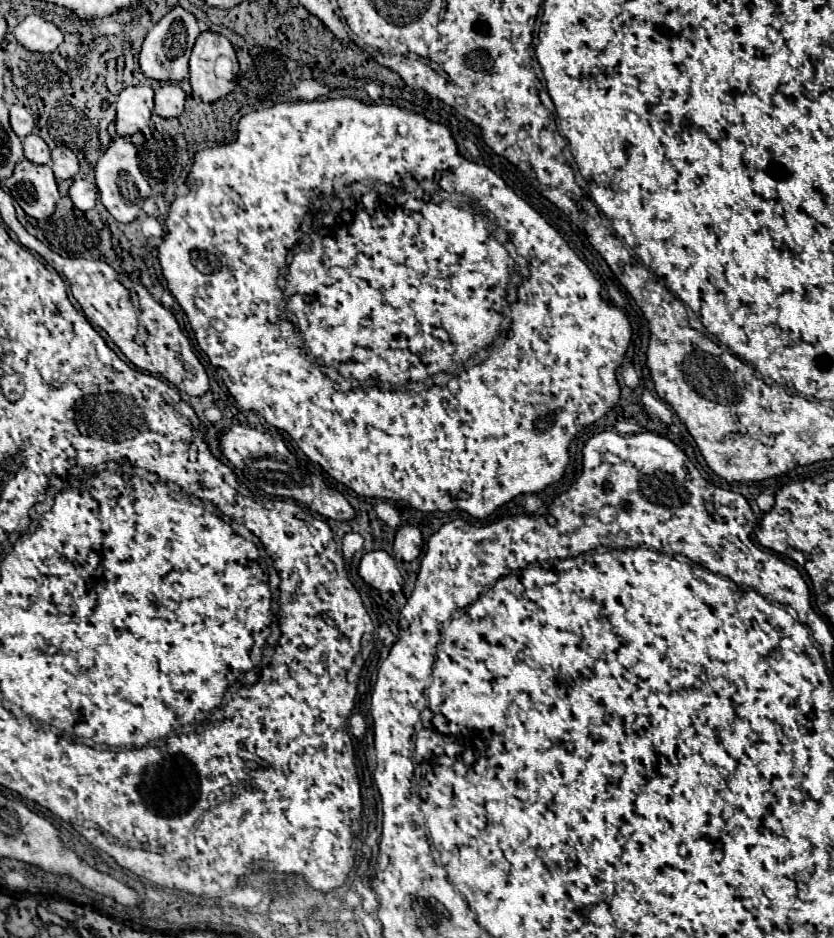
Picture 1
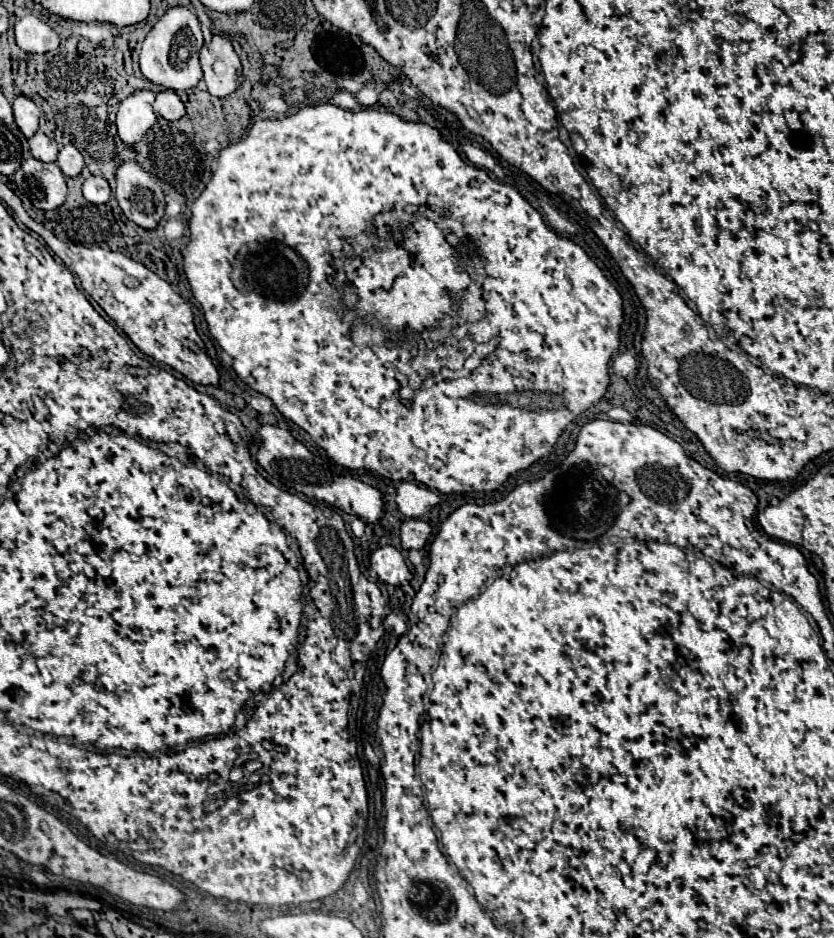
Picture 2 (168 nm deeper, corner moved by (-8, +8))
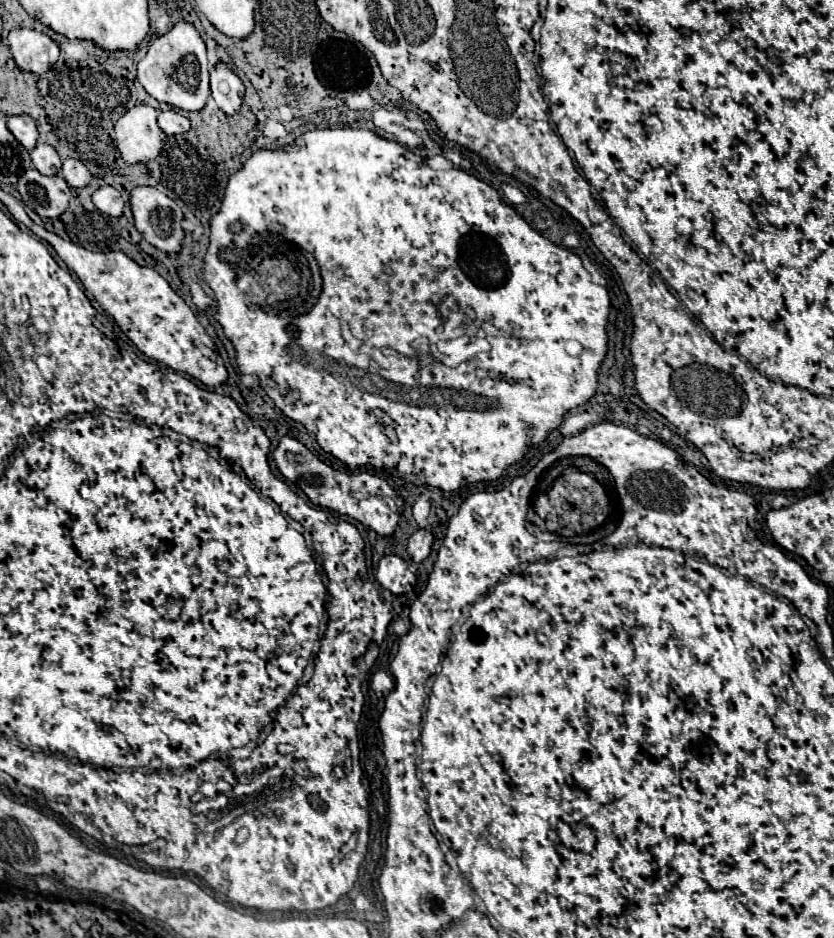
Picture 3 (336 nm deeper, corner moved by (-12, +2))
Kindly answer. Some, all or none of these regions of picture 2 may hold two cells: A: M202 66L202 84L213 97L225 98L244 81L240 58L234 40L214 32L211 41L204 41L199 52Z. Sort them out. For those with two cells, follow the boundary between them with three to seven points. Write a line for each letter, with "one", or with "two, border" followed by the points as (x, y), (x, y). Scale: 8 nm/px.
A: one

